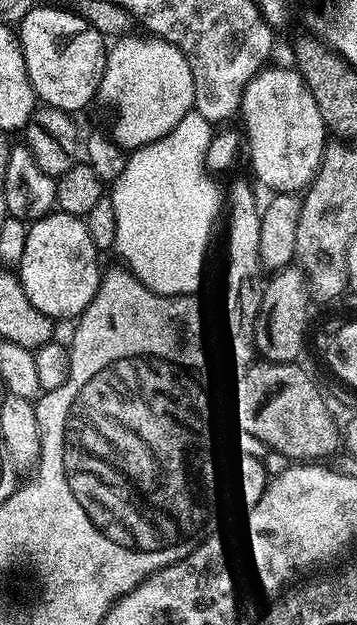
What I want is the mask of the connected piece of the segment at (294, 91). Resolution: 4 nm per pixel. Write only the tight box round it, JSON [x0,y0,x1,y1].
[239,66,328,193]

